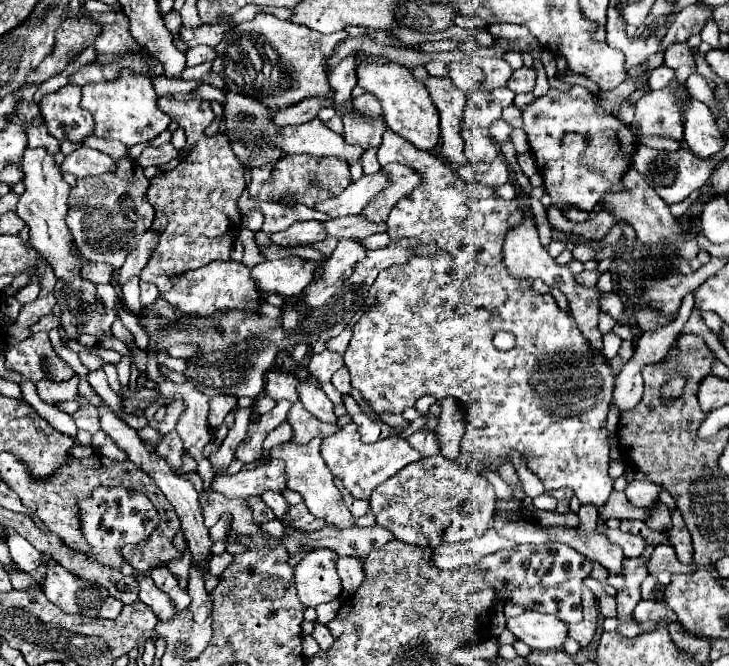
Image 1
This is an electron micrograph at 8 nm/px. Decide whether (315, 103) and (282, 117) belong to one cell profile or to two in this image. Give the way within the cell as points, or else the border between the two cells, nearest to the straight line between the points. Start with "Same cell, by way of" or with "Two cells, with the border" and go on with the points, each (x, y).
Same cell, by way of (298, 111)

